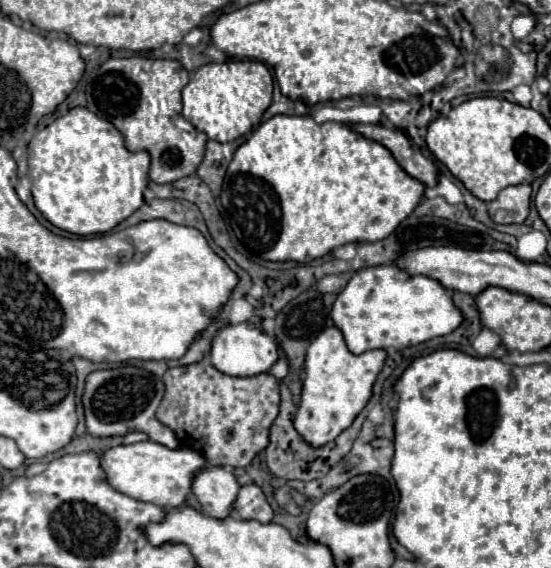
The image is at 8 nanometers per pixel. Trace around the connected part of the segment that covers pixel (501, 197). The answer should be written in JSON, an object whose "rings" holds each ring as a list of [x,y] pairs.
{"rings":[[[526,183],[502,189],[494,201],[486,203],[490,219],[500,225],[524,223],[530,209],[530,193],[532,189]]]}

